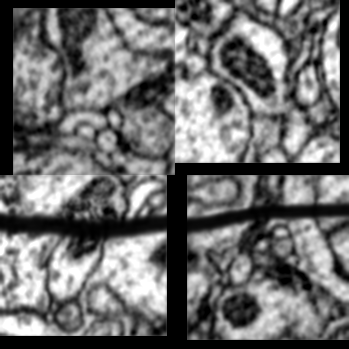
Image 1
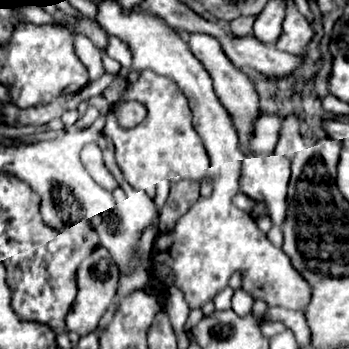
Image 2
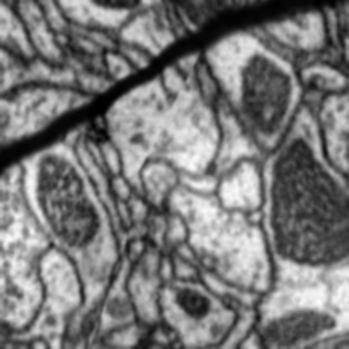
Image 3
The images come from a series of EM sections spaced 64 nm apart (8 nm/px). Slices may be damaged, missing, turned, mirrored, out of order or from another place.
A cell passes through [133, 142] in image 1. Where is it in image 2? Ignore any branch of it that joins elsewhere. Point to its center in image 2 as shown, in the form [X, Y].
[130, 115]

